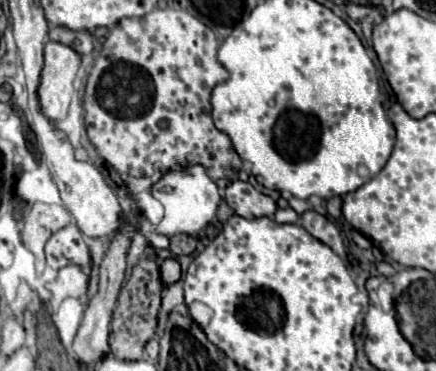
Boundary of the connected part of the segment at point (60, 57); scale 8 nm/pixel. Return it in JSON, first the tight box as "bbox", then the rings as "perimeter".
{"bbox":[39,42,79,122],"perimeter":[[[47,42],[43,48],[43,74],[39,80],[39,104],[43,114],[53,122],[59,122],[67,116],[73,80],[79,70],[79,54],[59,42]]]}

